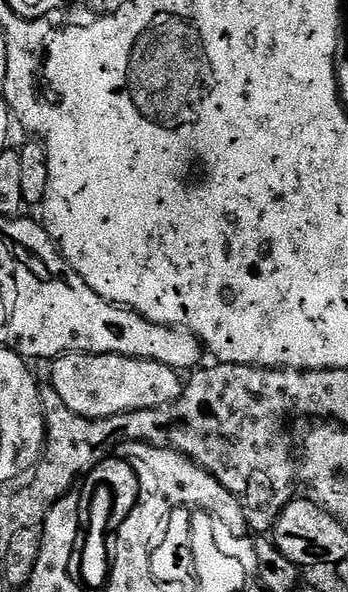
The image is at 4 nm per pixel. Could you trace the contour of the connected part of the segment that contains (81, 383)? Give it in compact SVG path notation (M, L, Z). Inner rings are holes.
M63 355L52 360L53 391L61 398L66 412L82 415L84 419L106 419L123 413L131 413L141 409L166 407L181 396L183 379L170 367L159 365L150 359L132 359L122 355Z

